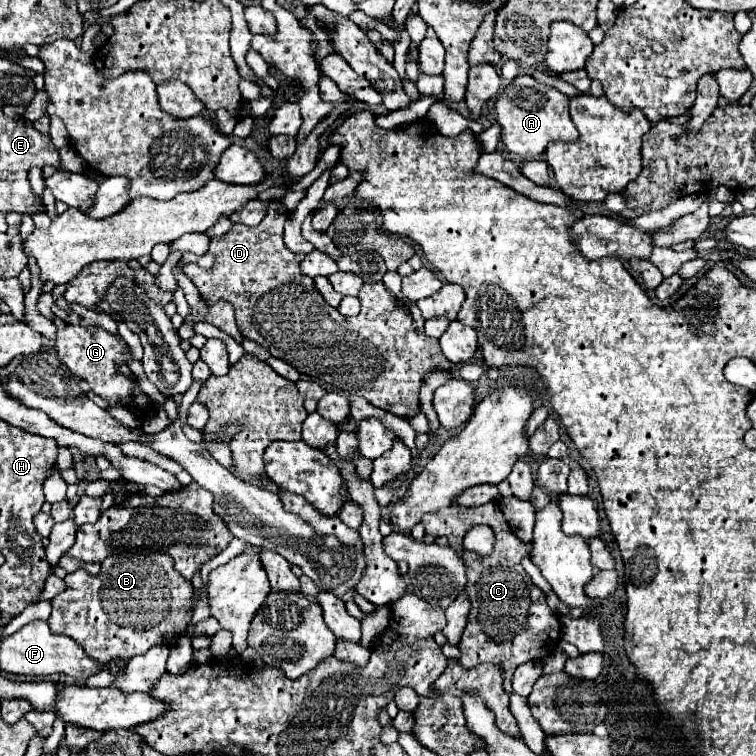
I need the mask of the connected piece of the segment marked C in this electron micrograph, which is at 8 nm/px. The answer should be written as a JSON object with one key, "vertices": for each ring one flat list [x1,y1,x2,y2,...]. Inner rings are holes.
{"vertices":[[486,503,478,507,452,505,438,513,426,513,422,525,432,537,448,537,450,547,460,553,466,565,466,593,470,597,470,615,468,625,458,643,460,659,458,663,466,669,472,669,480,663,502,665,506,677,510,679,514,669,526,661,542,661,554,653,560,641,560,621,558,615,546,605,546,595,540,587,532,583,528,573,522,567,522,559,532,553,532,543,524,543,514,535,512,527,504,519,498,503],[474,525,490,525,496,531,496,545,492,555,480,557,472,551,464,551,462,537]]}

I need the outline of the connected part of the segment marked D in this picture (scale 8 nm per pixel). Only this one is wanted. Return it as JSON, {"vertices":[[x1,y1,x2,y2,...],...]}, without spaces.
{"vertices":[[270,207,260,225,248,227,244,223,234,223,228,233,222,237,212,237,210,253,214,255,214,267,202,269,196,263,188,263,184,273,198,287,200,295,208,301,226,301,236,311,236,323,244,337,256,341,264,349,270,351,272,357,286,361,296,371,310,375,312,379,326,381,346,395,360,395,368,399,368,403,392,411,398,417,414,417,418,407,418,393,424,375,432,367,450,369,450,361,440,351,438,339,430,339,426,335,418,335,412,325,412,315,408,307,396,303,394,297,386,291,384,283,366,283,360,291,362,311,356,317,344,317,338,309,326,305,324,297,314,287,314,281,300,273,302,253,292,253,282,239,286,209]]}

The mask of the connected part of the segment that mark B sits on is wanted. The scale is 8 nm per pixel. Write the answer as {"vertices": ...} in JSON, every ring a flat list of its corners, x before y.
{"vertices":[[122,553,110,555,102,561,98,575,90,575,86,569,78,569,64,577,66,589,50,601,52,615,48,625,54,633,74,639,88,657,98,663,108,663,114,657,136,657,150,647,166,641,172,643,180,637,190,621,190,597,194,587,176,573,170,555,166,553]]}

